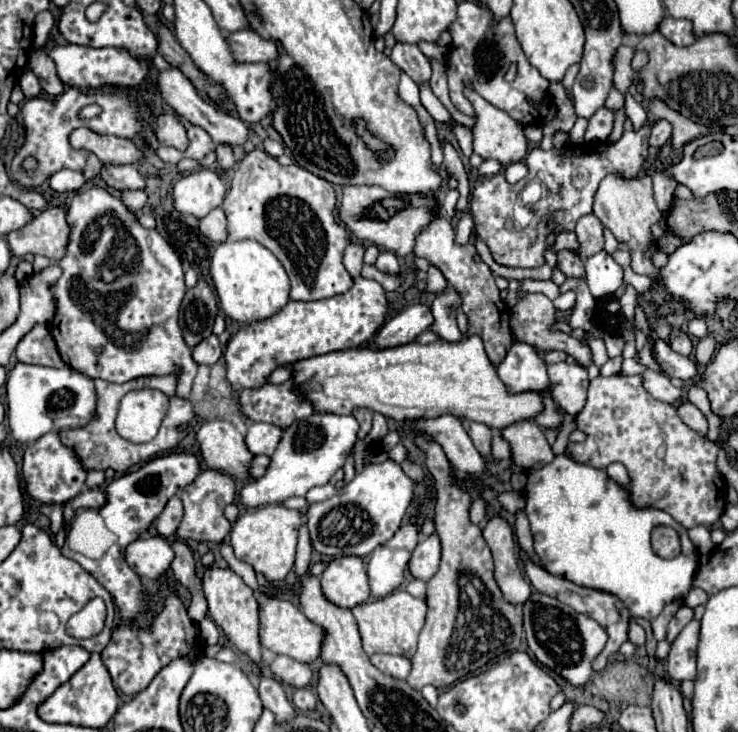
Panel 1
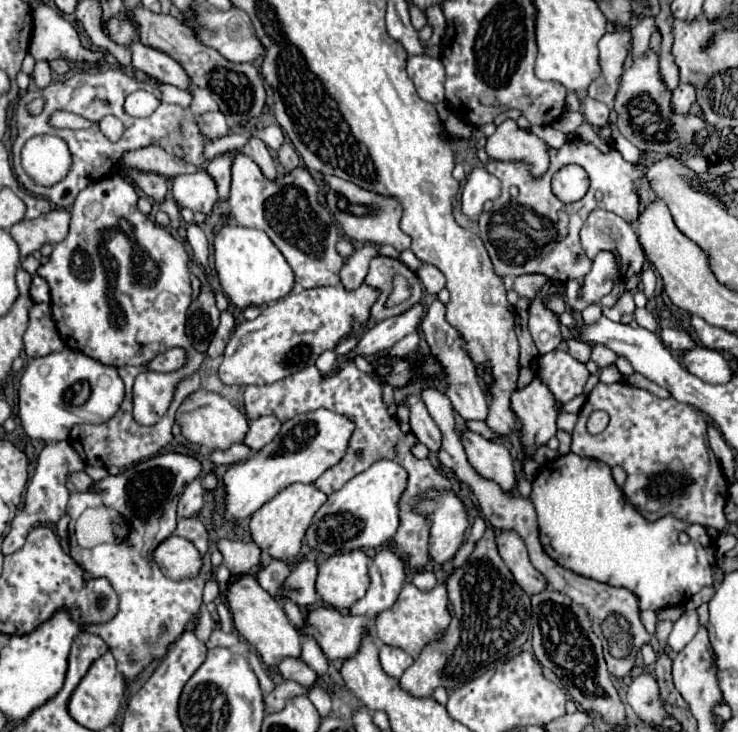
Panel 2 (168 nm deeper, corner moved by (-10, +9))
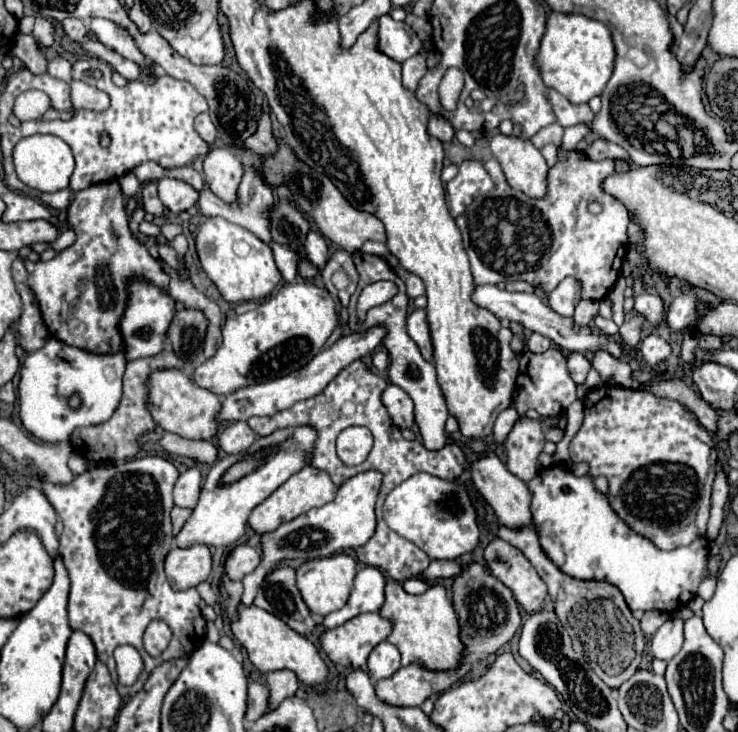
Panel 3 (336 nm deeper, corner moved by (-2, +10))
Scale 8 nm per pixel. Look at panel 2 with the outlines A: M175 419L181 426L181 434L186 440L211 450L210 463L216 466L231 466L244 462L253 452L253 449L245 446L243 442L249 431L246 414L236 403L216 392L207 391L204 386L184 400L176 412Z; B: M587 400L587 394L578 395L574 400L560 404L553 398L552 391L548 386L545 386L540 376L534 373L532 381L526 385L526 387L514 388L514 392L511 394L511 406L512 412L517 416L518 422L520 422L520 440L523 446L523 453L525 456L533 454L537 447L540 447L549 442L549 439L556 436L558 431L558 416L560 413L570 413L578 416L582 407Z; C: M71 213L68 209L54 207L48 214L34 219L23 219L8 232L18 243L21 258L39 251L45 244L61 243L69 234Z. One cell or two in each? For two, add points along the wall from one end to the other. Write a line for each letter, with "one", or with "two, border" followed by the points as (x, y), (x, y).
A: two, border (242, 442), (234, 443), (224, 450), (214, 450), (211, 452)
B: one
C: one

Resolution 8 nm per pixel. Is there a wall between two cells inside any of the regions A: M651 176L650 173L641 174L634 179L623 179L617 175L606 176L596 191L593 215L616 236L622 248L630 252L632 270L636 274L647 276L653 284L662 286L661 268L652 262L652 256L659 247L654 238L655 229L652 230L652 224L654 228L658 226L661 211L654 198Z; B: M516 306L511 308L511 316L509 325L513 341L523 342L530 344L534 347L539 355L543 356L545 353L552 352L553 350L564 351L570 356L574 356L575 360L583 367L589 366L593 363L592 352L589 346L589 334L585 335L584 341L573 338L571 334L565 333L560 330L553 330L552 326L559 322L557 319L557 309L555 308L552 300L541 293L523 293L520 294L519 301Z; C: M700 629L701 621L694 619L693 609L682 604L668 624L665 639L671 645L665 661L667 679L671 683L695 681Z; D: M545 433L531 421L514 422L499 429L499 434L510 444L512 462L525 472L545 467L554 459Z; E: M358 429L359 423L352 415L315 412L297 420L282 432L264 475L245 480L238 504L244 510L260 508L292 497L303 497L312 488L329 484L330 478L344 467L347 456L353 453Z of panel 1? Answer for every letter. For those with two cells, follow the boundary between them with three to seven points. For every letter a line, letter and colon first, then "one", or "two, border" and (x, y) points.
A: one
B: one
C: two, border (693, 619), (677, 634), (671, 645)
D: one
E: one

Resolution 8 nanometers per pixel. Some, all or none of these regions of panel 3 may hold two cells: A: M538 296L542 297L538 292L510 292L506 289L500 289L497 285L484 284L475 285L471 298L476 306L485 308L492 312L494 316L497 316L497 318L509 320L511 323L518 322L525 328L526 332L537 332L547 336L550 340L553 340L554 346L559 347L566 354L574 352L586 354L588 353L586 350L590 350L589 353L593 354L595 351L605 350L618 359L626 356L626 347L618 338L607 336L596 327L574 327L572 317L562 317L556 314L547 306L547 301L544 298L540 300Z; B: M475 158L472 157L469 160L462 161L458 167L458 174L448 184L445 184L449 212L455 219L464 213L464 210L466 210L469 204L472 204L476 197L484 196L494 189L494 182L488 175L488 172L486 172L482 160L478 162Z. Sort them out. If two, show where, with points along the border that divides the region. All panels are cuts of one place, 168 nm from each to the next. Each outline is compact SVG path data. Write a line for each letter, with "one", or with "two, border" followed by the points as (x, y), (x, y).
A: one
B: one

